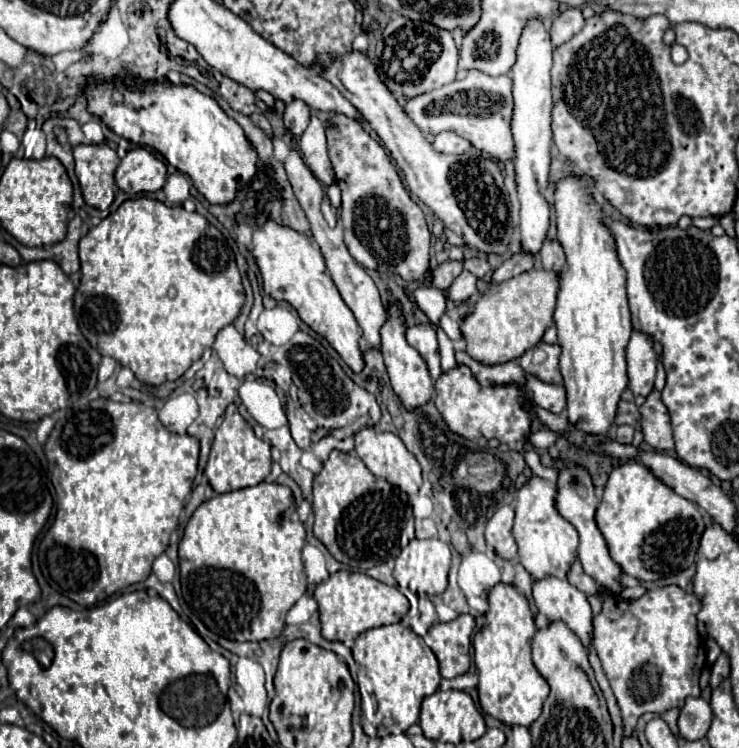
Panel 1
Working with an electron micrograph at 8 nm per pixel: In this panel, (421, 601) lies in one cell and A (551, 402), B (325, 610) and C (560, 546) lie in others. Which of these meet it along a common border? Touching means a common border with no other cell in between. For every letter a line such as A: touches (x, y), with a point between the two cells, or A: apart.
A: apart
B: touches (406, 598)
C: apart

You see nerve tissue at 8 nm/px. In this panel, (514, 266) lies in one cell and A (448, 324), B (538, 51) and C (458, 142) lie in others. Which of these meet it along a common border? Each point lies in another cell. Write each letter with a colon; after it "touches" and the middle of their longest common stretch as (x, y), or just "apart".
A: apart
B: touches (527, 253)
C: apart

